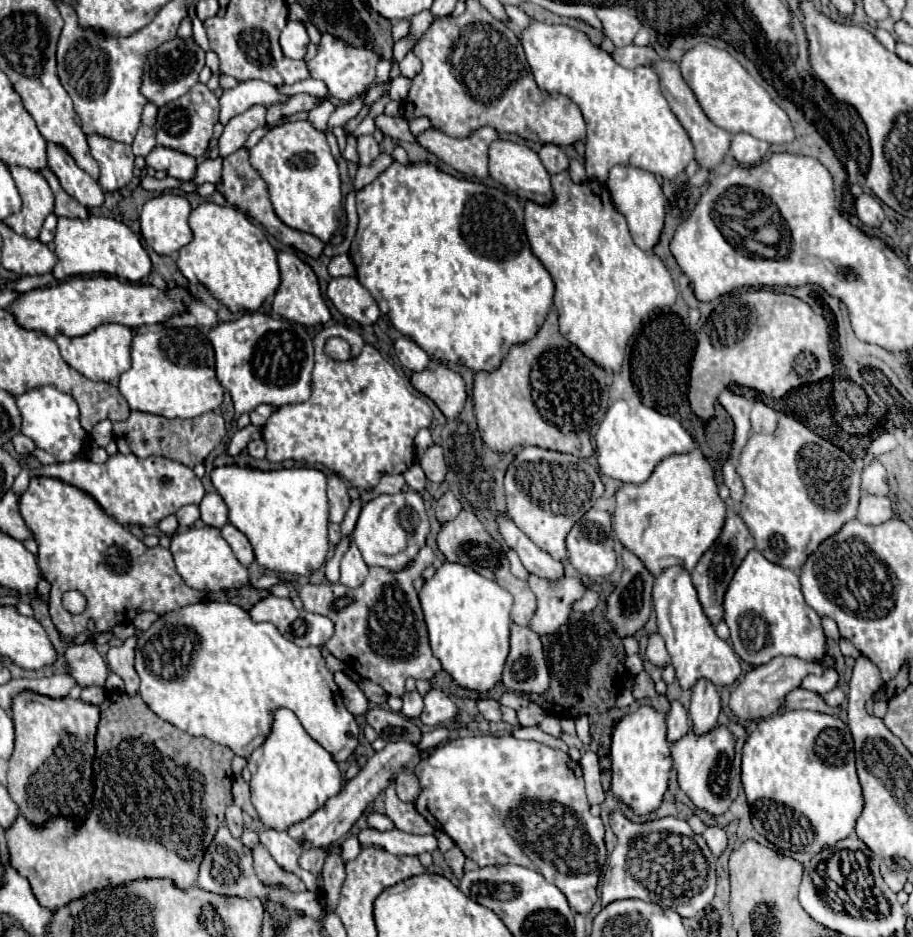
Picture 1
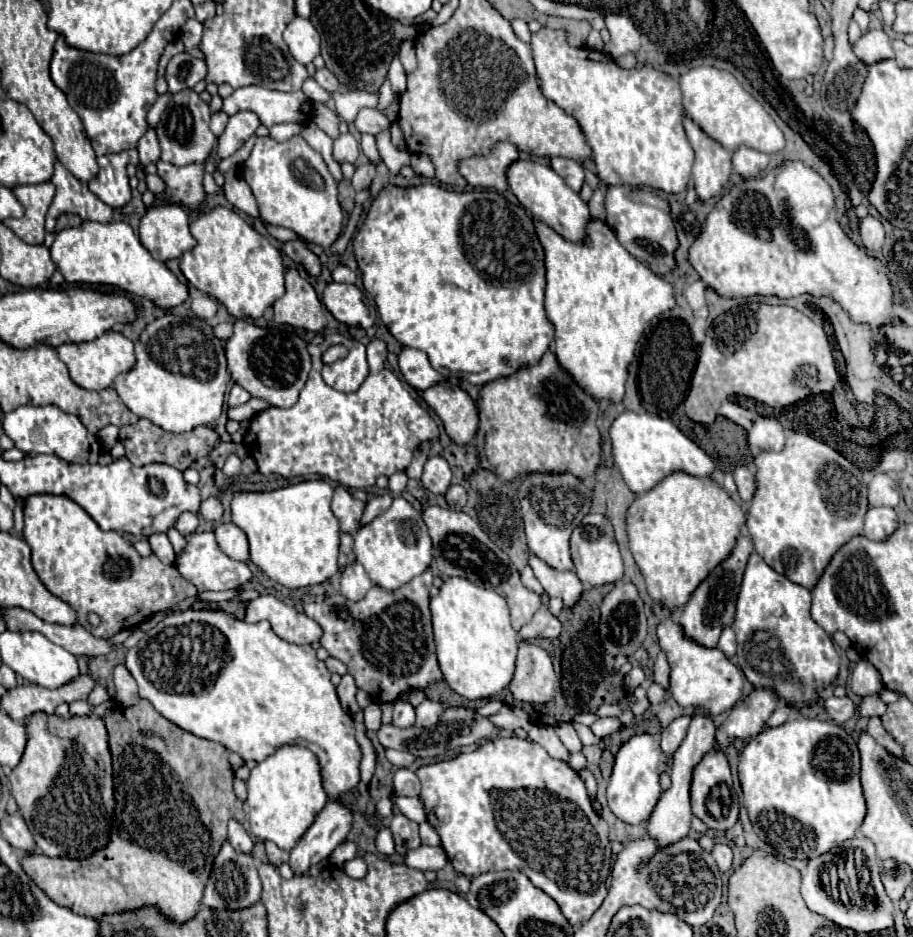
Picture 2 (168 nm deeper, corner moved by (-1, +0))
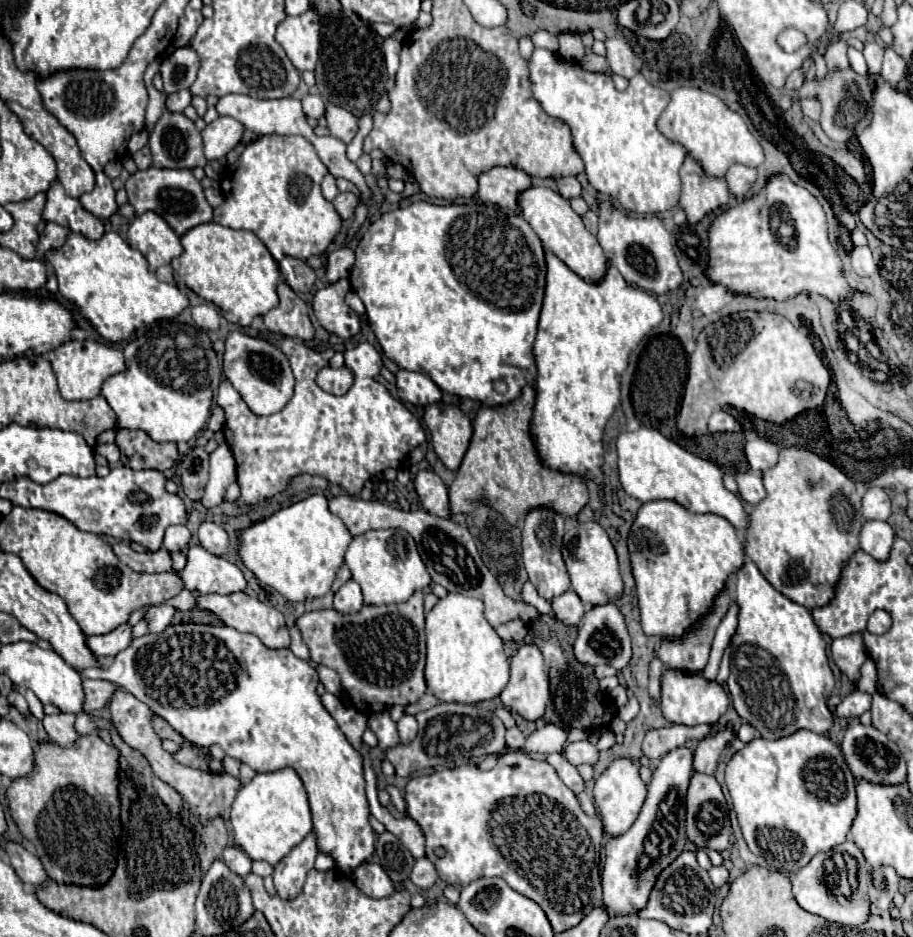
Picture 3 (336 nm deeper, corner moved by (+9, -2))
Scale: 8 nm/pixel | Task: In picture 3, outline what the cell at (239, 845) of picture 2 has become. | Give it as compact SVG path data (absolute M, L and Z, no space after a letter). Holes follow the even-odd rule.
M226 847L222 859L224 859L224 863L228 865L228 869L230 869L232 873L238 873L242 879L244 879L246 875L250 875L252 861L250 861L250 857L246 857L246 853L244 853L242 849L238 849L238 847Z

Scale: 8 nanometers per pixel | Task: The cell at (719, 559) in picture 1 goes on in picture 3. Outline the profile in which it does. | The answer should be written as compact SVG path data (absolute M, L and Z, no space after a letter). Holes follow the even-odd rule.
M724 589L716 597L714 609L704 619L694 623L694 629L686 637L682 637L678 641L662 641L658 659L662 661L664 669L682 669L684 673L702 673L704 671L704 667L708 663L714 631L722 621L724 613L728 609L728 603L730 603L728 589Z

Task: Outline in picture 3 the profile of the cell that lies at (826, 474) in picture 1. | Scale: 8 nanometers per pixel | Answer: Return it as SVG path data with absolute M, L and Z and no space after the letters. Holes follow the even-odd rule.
M798 447L782 449L778 465L768 469L762 479L766 487L766 499L762 499L750 513L750 527L746 529L746 555L758 565L768 583L790 601L810 611L828 605L834 599L834 589L842 569L858 551L858 535L864 523L854 481L826 459Z

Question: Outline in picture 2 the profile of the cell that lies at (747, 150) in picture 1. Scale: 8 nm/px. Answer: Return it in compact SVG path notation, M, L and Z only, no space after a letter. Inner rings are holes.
M738 147L732 155L734 171L746 179L758 177L768 167L770 155L764 155L760 151L752 151L750 147Z

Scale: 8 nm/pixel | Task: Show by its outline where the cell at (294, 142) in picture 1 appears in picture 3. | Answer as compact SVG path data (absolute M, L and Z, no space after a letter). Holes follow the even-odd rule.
M264 135L250 145L244 153L226 167L222 177L224 203L214 209L214 221L230 229L248 229L260 237L260 241L270 249L272 257L280 261L284 255L306 261L312 255L324 255L328 245L336 239L342 229L342 219L336 213L334 205L324 199L320 191L322 179L328 175L326 165L316 155L316 149L310 141L298 135Z

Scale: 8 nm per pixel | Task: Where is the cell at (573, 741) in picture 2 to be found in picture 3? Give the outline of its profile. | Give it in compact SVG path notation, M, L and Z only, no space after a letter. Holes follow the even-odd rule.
M576 741L576 743L568 745L566 759L572 765L582 765L582 763L594 765L598 761L598 749L592 743L588 743L588 741Z

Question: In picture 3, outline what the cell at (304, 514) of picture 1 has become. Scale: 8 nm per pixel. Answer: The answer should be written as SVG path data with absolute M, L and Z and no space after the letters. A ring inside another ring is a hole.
M312 495L280 509L272 517L242 531L240 537L242 563L260 583L276 589L286 601L292 603L324 597L330 591L334 577L344 563L346 547L352 541L352 535L342 519L328 511L328 499L324 495Z

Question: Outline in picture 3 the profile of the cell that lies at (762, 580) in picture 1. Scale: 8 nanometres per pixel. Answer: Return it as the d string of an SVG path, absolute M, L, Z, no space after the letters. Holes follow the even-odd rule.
M746 559L744 567L736 575L736 603L740 605L740 621L734 635L730 677L726 683L736 713L754 729L758 729L762 737L766 737L768 733L770 737L780 739L796 733L798 729L810 729L818 735L828 735L834 717L826 701L836 681L828 665L826 641L808 609L776 591L750 559Z

